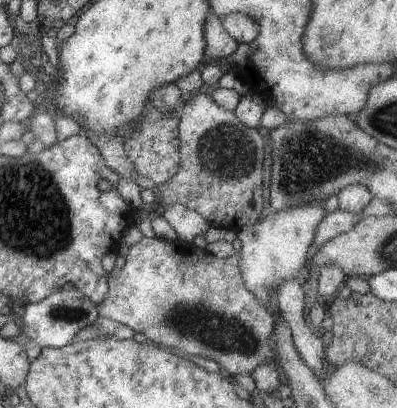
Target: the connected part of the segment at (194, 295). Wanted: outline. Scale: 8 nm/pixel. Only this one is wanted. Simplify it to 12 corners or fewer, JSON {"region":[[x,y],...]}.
{"region":[[143,237],[99,316],[250,376],[274,319],[238,256]]}

